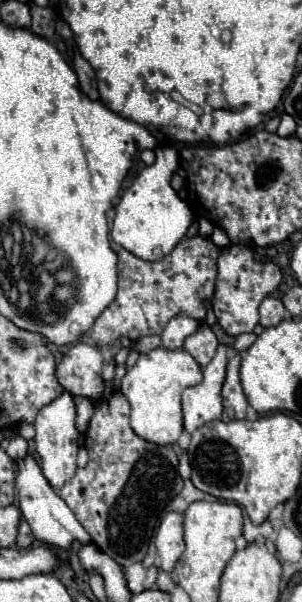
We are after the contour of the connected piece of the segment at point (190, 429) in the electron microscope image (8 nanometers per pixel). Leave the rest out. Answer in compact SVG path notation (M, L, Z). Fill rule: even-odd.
M218 345L214 359L204 367L202 383L184 389L182 409L184 409L186 433L194 433L204 423L220 419L224 409L222 383L226 379L226 363L228 363L228 347Z

